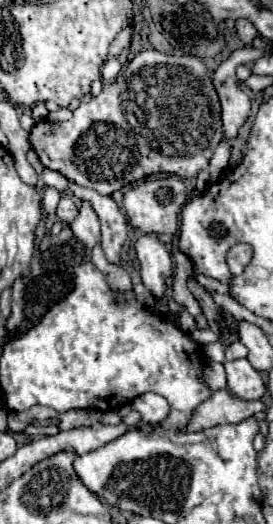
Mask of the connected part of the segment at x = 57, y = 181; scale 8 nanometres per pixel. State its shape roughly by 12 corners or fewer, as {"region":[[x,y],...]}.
{"region":[[45,168],[43,184],[65,192],[67,178],[59,172]]}

